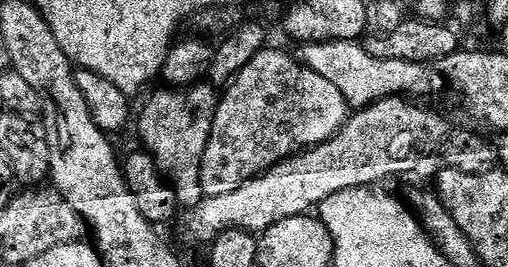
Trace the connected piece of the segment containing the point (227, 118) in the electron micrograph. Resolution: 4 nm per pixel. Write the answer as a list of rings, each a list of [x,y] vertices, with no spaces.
[[[263,49],[224,88],[213,113],[213,128],[207,149],[201,158],[201,194],[222,195],[239,189],[247,181],[262,175],[269,167],[281,163],[298,151],[319,145],[331,138],[351,114],[349,102],[323,77],[303,66],[296,58],[281,51]]]

